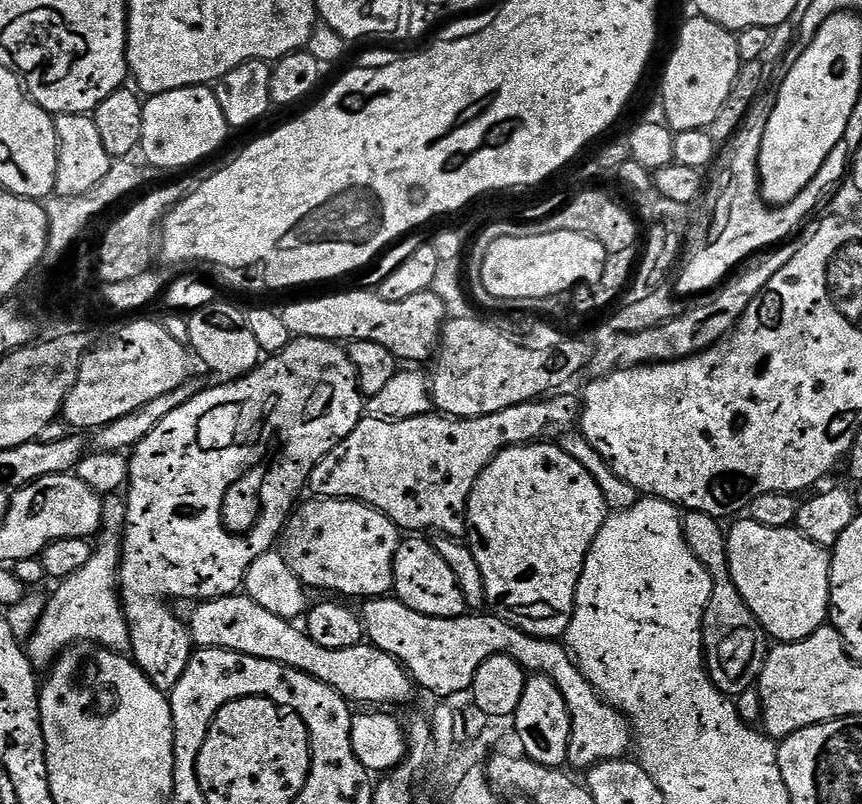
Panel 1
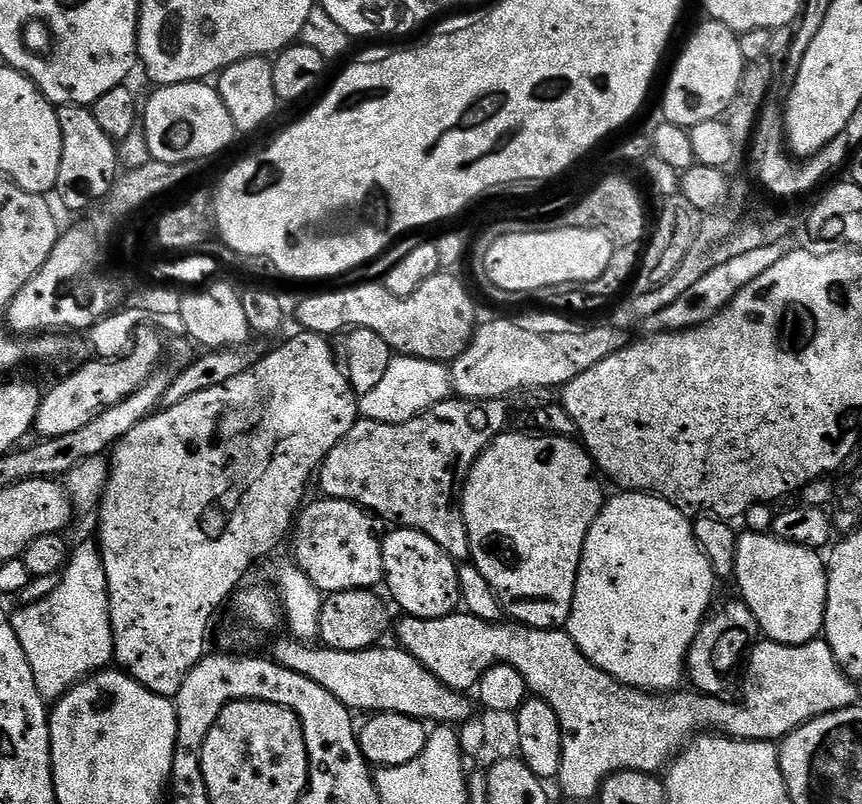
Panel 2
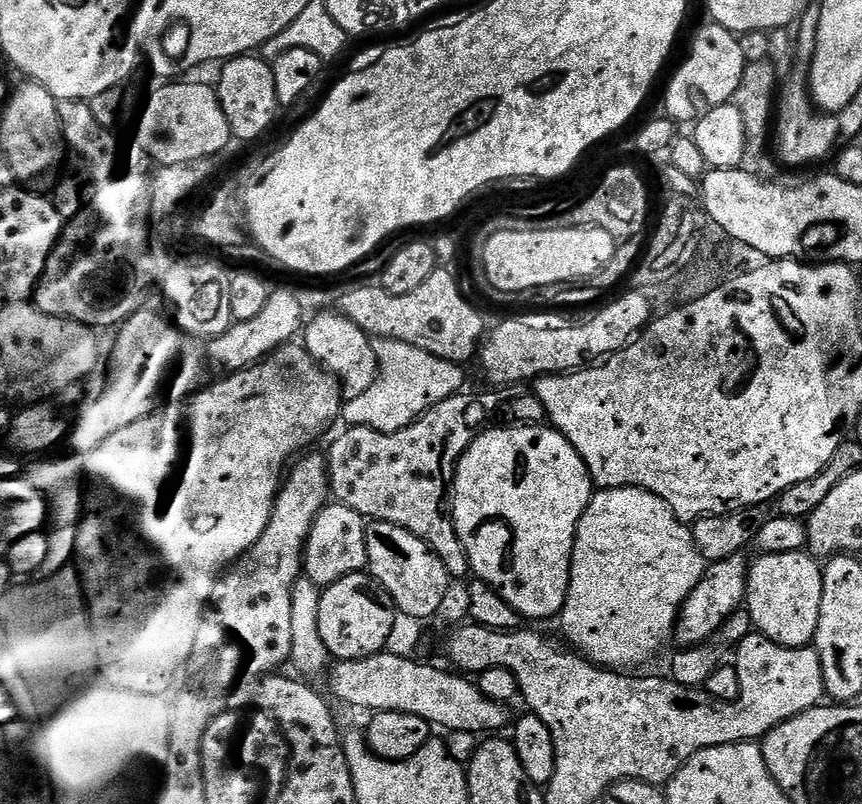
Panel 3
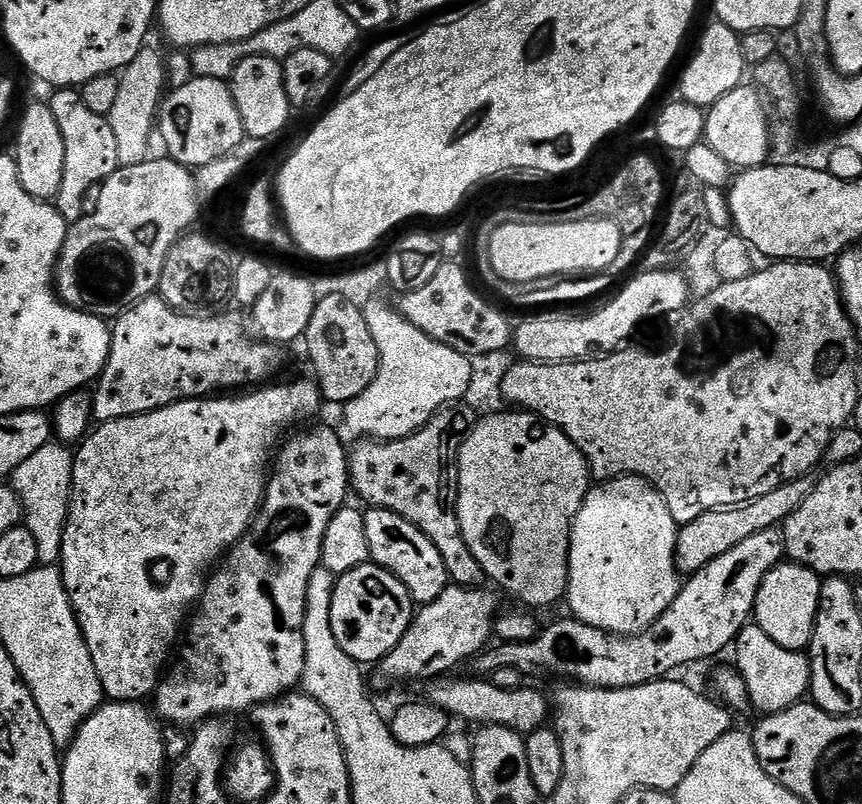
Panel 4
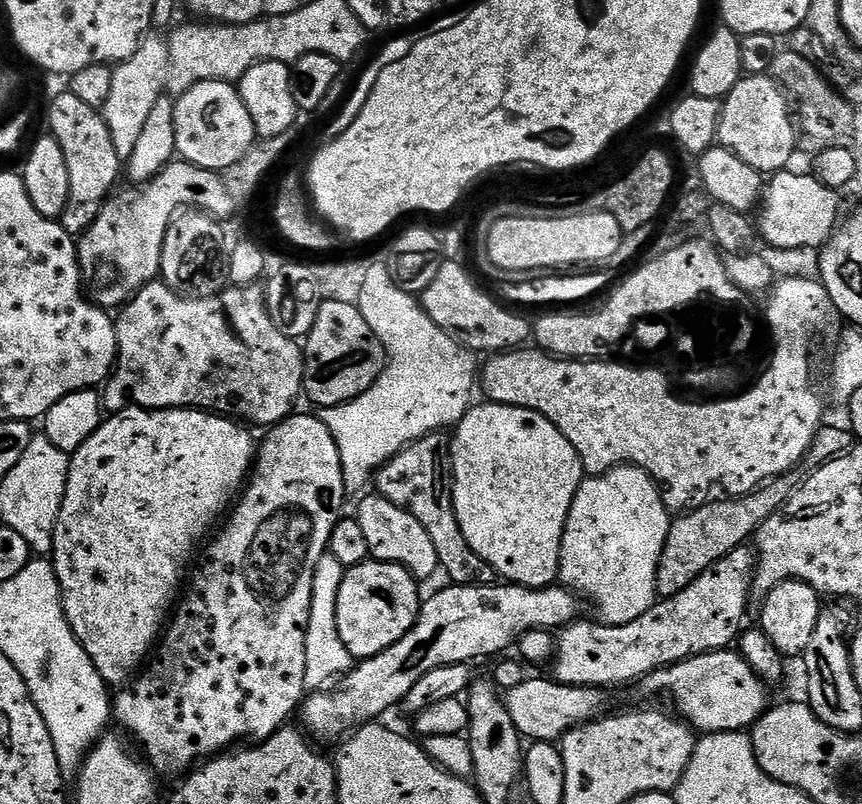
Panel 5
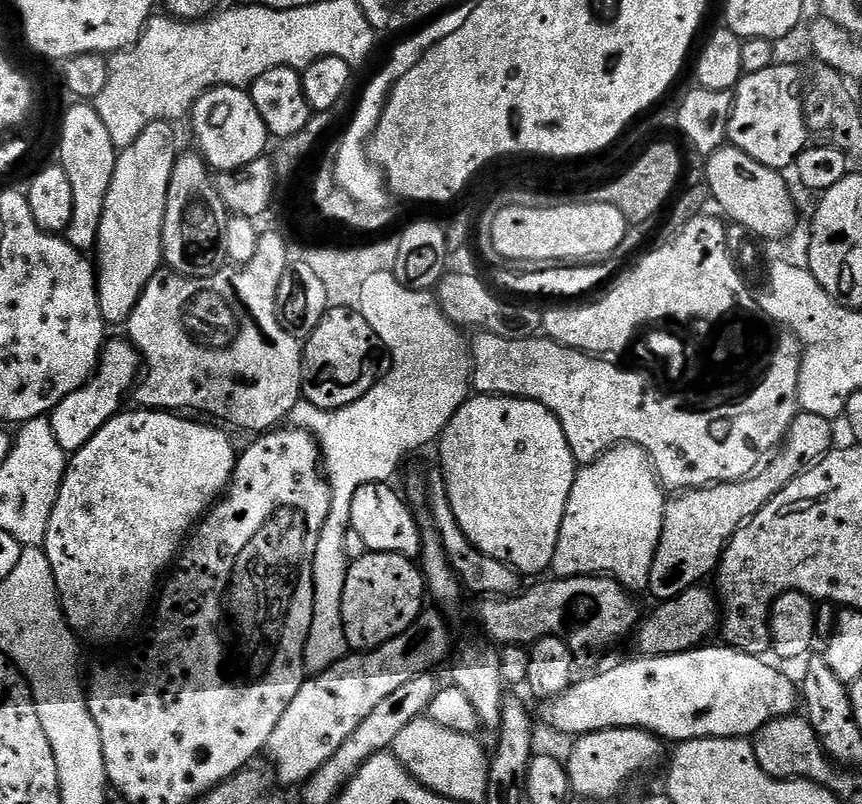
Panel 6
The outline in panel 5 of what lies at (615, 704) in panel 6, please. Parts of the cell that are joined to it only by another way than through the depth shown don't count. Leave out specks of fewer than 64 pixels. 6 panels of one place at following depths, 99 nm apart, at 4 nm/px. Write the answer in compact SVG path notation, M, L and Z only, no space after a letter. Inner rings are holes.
M736 650L691 656L688 660L652 673L650 677L650 683L658 691L668 691L672 695L677 708L675 711L691 724L697 733L742 732L751 729L770 707L769 685L760 679L756 669L741 653L740 657L732 651ZM526 678L522 686L514 686L503 693L502 699L506 710L510 710L510 718L520 731L521 737L528 742L556 742L572 728L586 724L590 720L605 715L605 689L583 688L559 684L551 678L532 680Z

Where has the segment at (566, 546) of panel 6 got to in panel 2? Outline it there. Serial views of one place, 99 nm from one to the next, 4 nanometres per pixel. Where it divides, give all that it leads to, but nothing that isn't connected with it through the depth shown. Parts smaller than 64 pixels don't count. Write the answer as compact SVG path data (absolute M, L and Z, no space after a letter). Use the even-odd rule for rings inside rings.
M624 490L621 496L609 495L604 501L604 507L594 518L590 530L586 534L586 542L582 546L582 558L578 566L578 578L574 586L574 602L570 610L570 618L566 625L566 631L570 638L606 674L610 674L618 682L622 682L628 688L651 689L652 680L684 680L686 676L686 661L688 648L694 642L700 625L706 619L708 607L712 604L712 591L716 588L718 577L710 566L706 554L698 546L696 541L696 529L693 521L685 513L679 512L670 502L666 502L660 496L654 496L646 492L634 492Z

